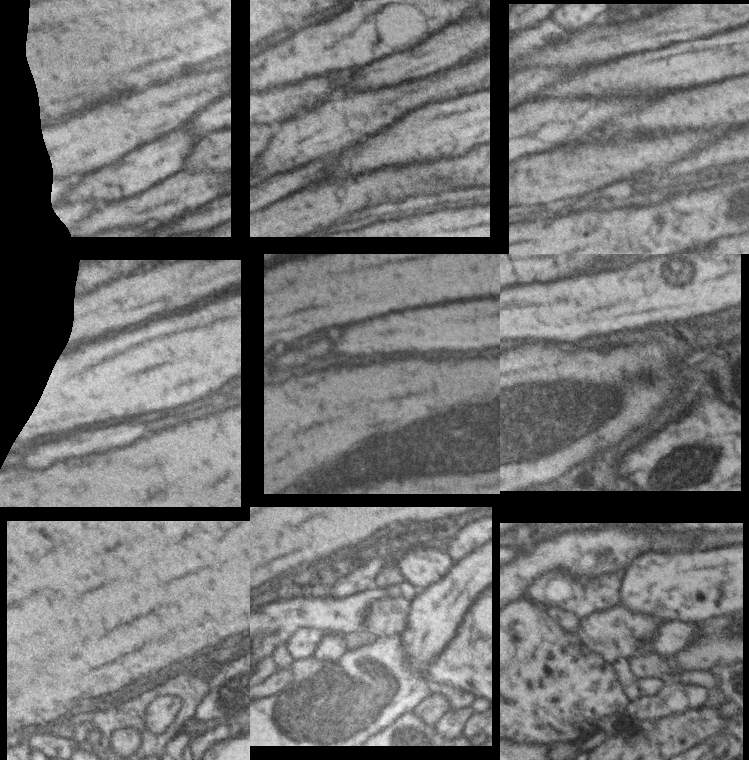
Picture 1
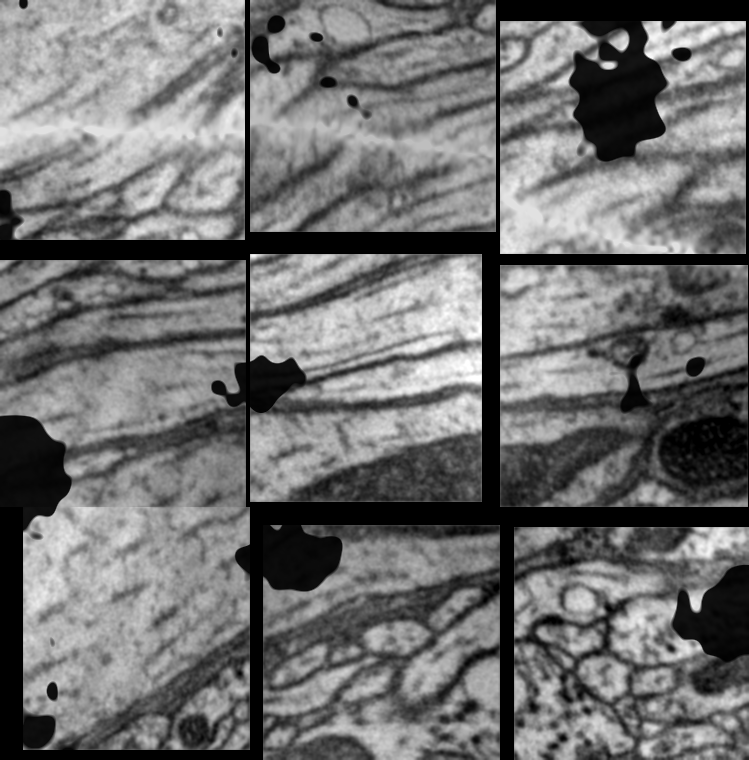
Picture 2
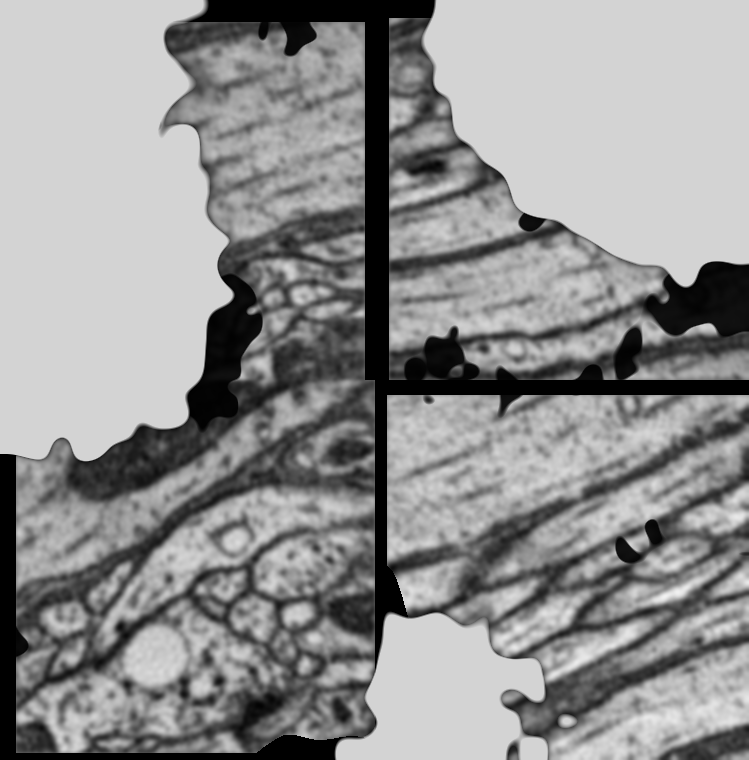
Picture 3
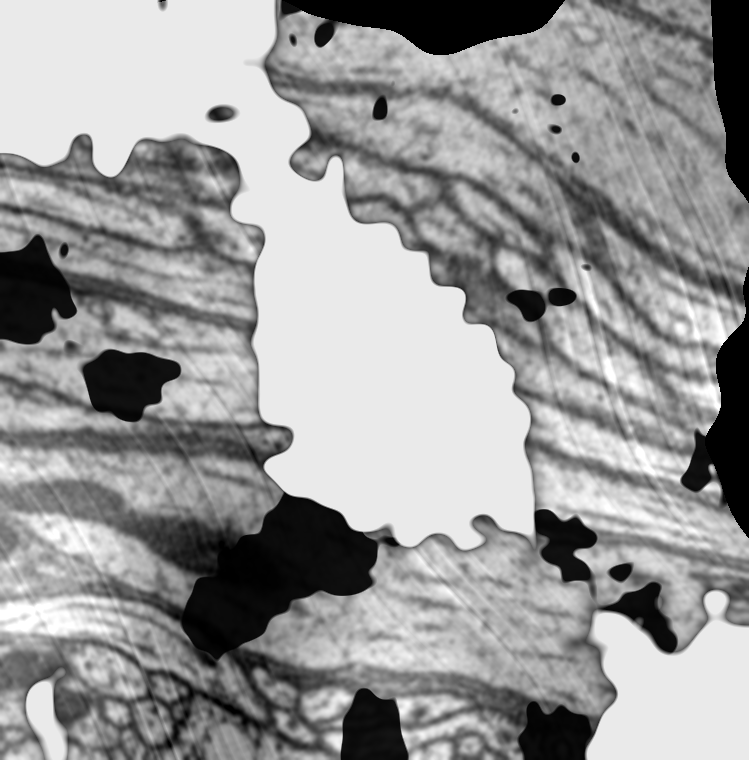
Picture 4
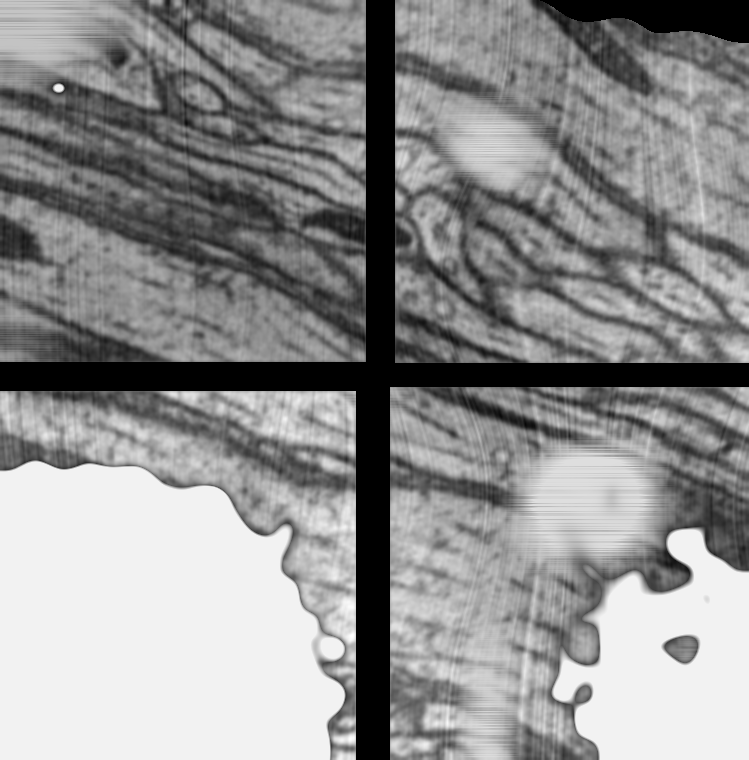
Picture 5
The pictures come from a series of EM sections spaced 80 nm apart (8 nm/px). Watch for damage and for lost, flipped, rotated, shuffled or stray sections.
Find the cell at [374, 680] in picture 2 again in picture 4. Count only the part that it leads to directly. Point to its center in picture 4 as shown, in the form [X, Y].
[286, 723]

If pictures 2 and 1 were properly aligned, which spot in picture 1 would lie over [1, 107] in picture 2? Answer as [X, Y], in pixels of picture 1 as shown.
[57, 46]

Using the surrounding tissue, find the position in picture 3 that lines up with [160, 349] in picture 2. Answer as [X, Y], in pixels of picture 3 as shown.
[604, 704]

